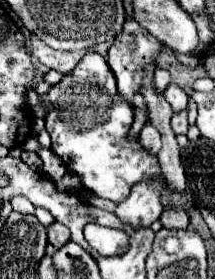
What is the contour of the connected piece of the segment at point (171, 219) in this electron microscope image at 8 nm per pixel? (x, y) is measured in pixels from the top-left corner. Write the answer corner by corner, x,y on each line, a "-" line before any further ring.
182,209
162,213
160,221
162,221
162,225
164,225
164,227
170,227
170,229
186,229
186,227
188,227
188,223
190,223
190,221
188,221
188,217
186,217
186,213
184,213

